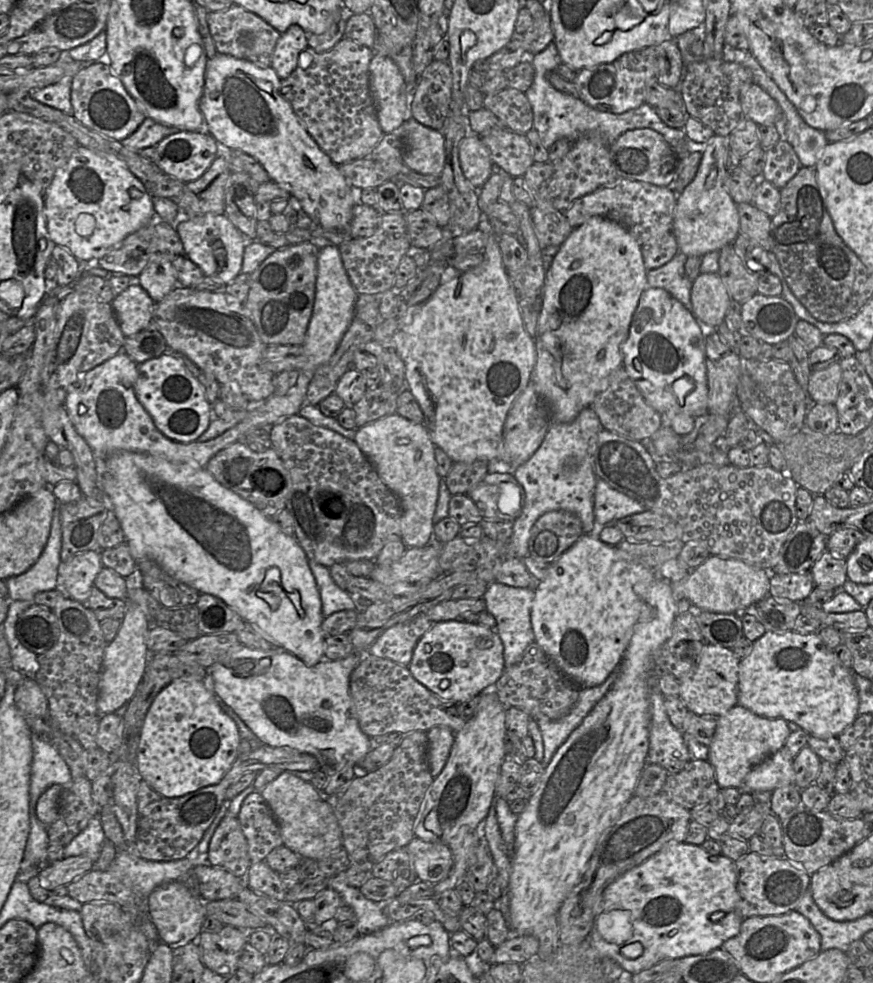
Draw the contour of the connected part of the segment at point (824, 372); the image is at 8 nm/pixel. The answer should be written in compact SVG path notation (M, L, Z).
M839 361L819 370L811 371L808 382L808 395L813 402L834 404L842 376Z

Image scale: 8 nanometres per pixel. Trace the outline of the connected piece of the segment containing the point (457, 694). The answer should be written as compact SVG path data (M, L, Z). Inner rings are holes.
M457 620L433 623L431 628L418 640L408 669L412 676L427 689L446 701L463 702L480 695L487 686L499 679L505 668L503 643L495 630L478 622ZM443 680L449 681L448 687L441 687Z

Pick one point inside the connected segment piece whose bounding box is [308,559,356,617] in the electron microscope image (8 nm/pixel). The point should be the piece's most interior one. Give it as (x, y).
(333, 599)

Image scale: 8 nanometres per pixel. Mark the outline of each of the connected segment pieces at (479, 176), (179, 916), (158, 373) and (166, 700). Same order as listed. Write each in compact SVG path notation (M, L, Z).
M468 133L459 144L459 162L465 178L475 189L480 189L492 174L492 159L481 137Z
M172 881L155 888L147 898L149 917L154 923L161 942L171 947L197 941L202 922L207 915L205 901L194 895L184 884Z
M166 351L158 357L138 364L137 369L138 377L134 391L156 428L176 442L197 441L212 420L212 404L206 399L198 379L187 370L177 353Z
M181 677L165 686L145 715L137 746L137 768L157 793L181 797L217 783L237 758L239 732L201 678Z

